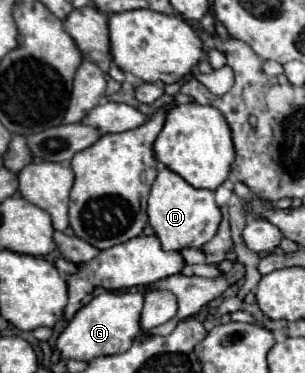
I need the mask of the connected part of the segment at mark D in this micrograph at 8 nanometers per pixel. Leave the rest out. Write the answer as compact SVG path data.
M163 167L149 193L147 215L148 224L155 229L163 249L181 251L185 247L203 247L213 239L221 223L221 211L215 203L215 193L209 189L195 189L183 177Z

